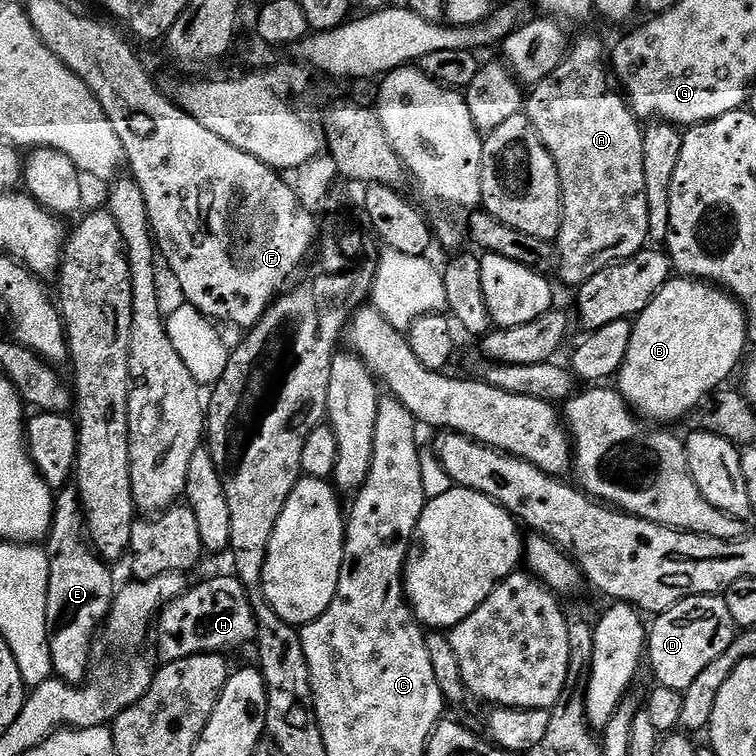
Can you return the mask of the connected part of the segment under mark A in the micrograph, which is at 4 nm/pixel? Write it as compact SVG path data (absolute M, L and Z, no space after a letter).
M580 36L571 41L568 54L558 70L542 78L542 82L527 93L526 115L534 130L538 130L542 146L550 150L554 166L558 166L558 182L562 186L562 222L554 243L561 282L582 285L594 278L594 274L645 251L649 239L646 174L642 167L644 128L628 107L627 99L606 63L606 48L604 52L604 44L598 37Z

